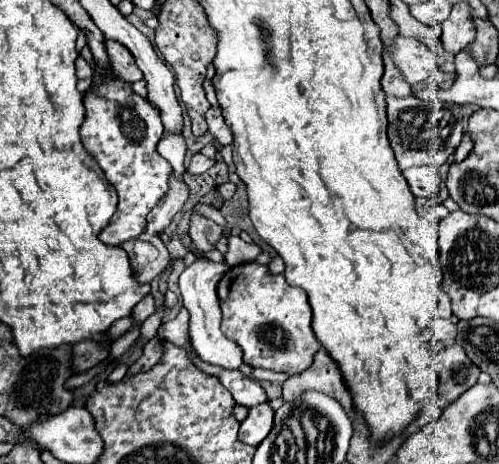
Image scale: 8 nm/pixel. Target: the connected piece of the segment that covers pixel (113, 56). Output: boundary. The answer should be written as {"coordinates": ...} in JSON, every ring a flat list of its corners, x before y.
{"coordinates":[[106,41,106,53,108,53,108,71,114,77,120,77,122,81,140,81,142,71,138,69,132,53,116,41]]}

